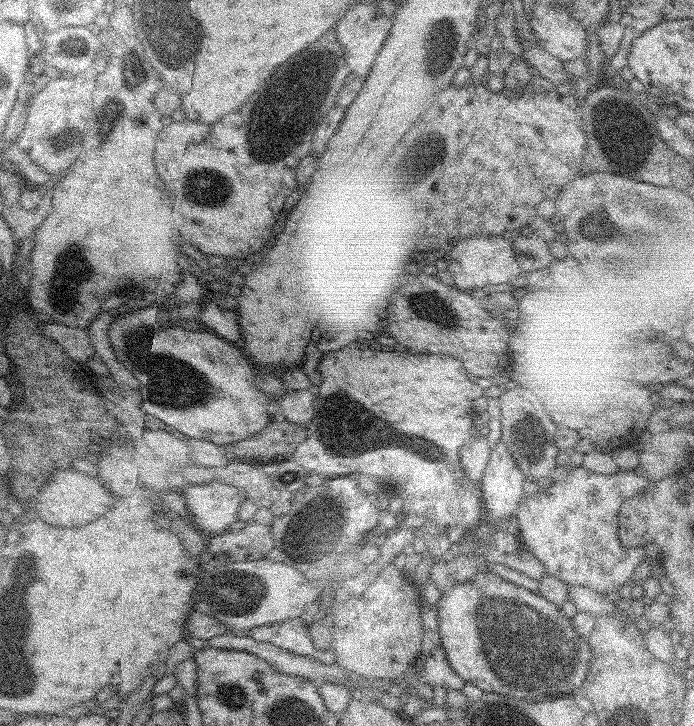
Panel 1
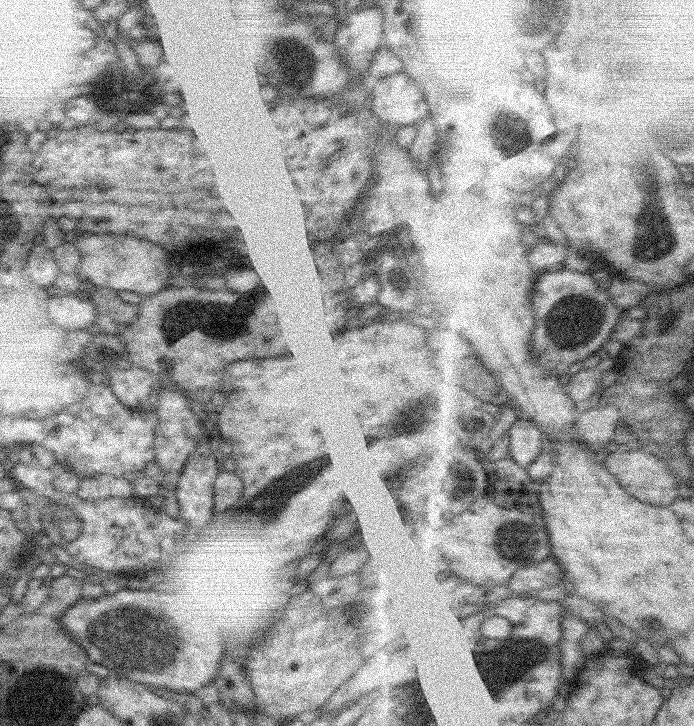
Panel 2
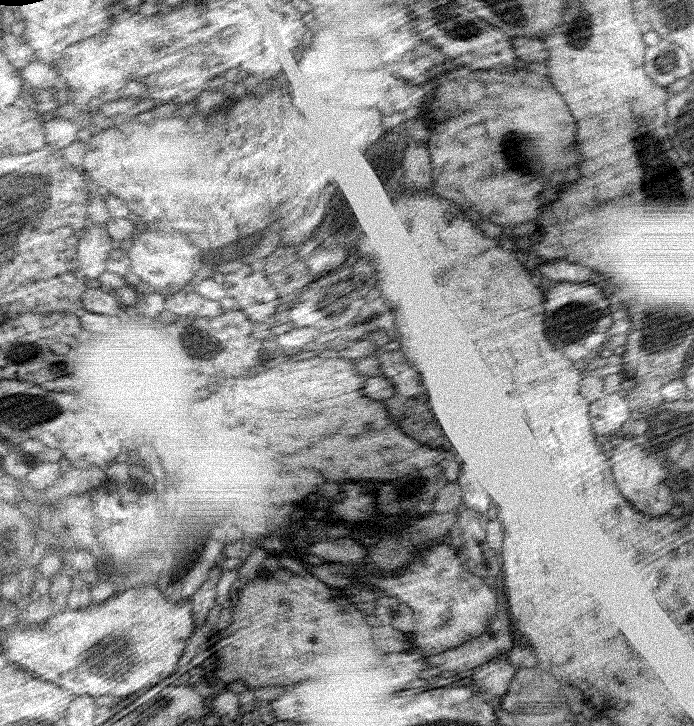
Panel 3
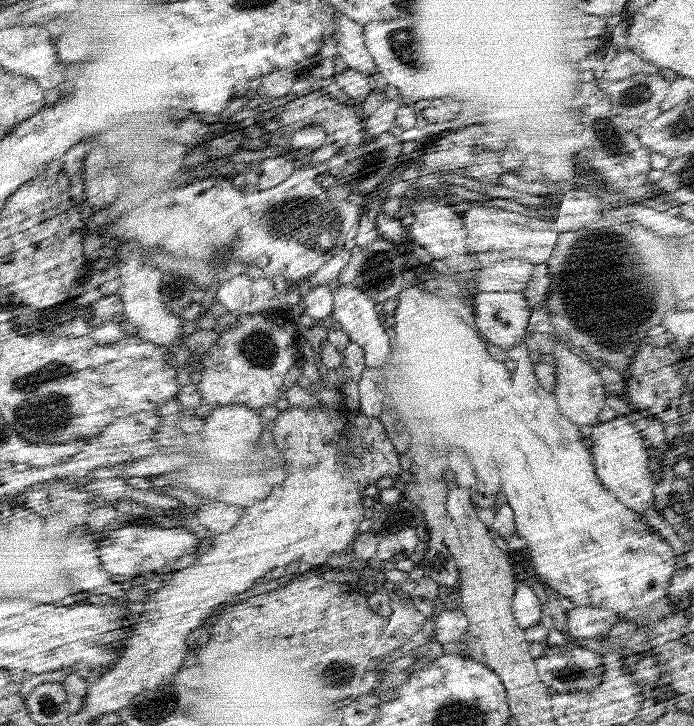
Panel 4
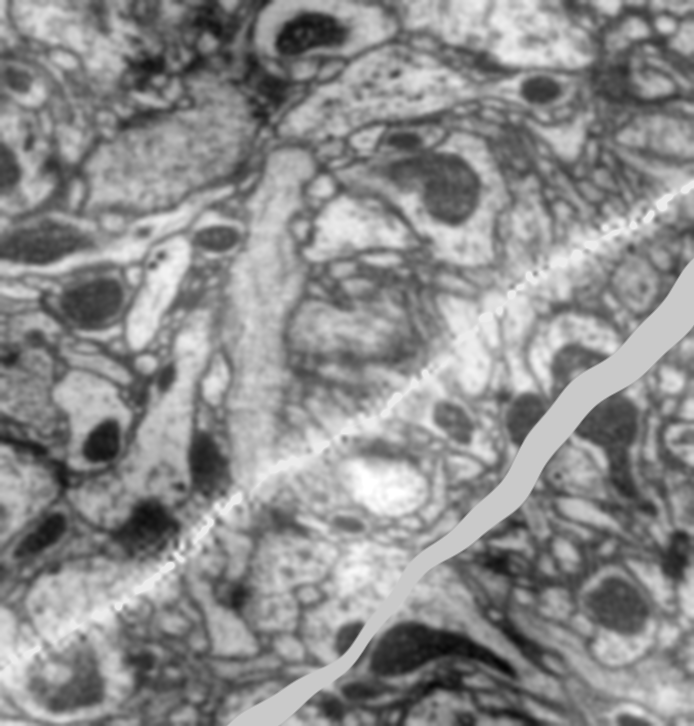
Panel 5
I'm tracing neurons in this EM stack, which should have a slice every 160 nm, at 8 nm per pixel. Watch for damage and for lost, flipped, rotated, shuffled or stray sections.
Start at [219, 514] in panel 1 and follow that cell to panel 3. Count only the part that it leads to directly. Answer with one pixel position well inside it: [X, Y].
[477, 493]

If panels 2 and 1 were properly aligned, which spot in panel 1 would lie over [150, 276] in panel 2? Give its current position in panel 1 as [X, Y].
[462, 274]

